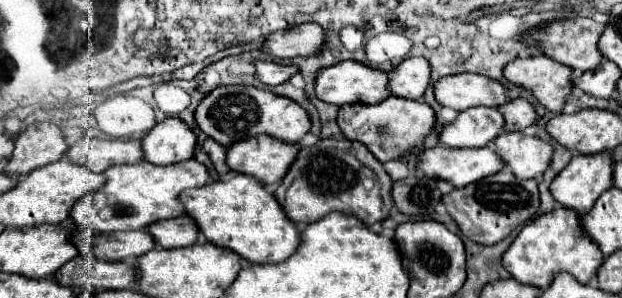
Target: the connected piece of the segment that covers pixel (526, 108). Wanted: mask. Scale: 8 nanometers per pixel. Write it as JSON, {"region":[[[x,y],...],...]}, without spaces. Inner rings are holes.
{"region":[[[513,99],[499,107],[499,111],[503,111],[505,117],[505,131],[523,131],[537,121],[535,107],[525,99]]]}

